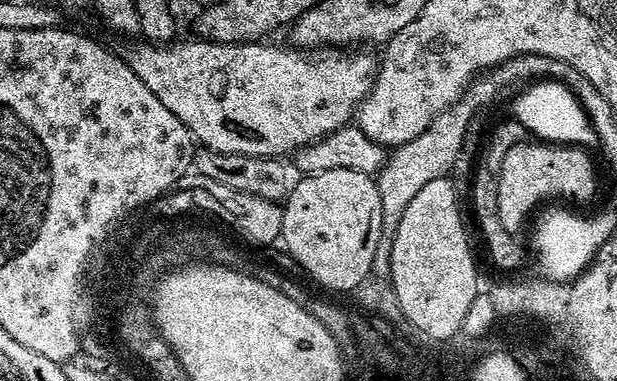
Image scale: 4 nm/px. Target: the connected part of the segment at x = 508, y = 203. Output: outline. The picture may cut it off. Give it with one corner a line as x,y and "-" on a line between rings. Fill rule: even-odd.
532,143
514,144
509,154
505,154
505,162
499,172
497,214
501,214
505,230
513,234
518,233
518,228
526,222
531,211
530,216
548,202
591,200
595,196
595,164
582,147
565,143

